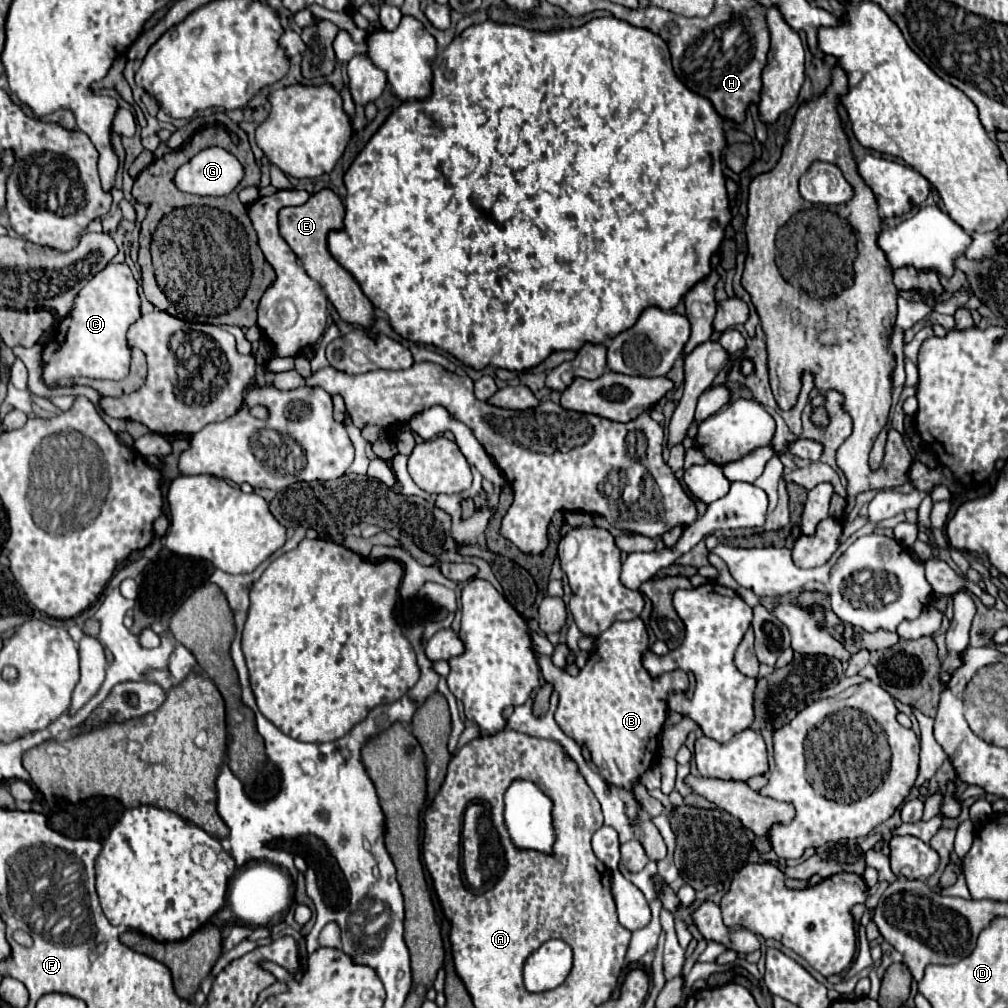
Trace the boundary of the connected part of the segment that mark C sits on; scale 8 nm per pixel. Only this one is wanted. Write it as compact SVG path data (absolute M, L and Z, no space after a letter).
M109 262L97 272L75 298L73 310L57 326L55 338L43 348L43 380L55 386L59 378L93 378L93 380L123 380L129 374L129 356L125 332L139 318L137 280L127 264Z

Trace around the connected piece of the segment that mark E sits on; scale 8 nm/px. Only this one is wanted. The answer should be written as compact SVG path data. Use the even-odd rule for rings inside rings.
M323 188L315 194L311 194L309 200L301 206L281 208L279 210L279 232L285 238L285 242L291 246L291 250L297 254L297 258L303 262L307 274L321 284L323 292L327 294L331 304L337 308L341 318L345 318L347 322L357 322L361 326L369 326L369 322L373 318L371 302L365 298L365 294L361 292L355 278L327 250L327 232L343 228L343 216L345 216L345 208L341 204L341 198L333 190Z

